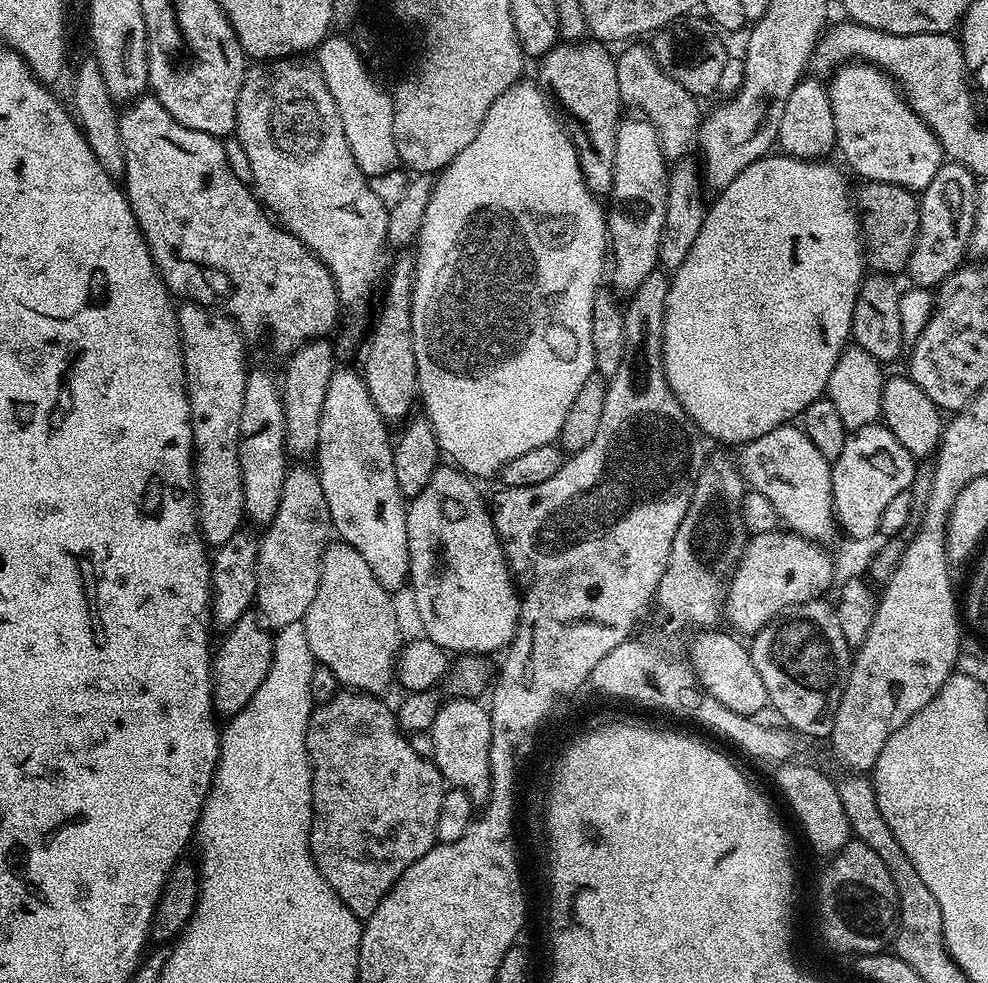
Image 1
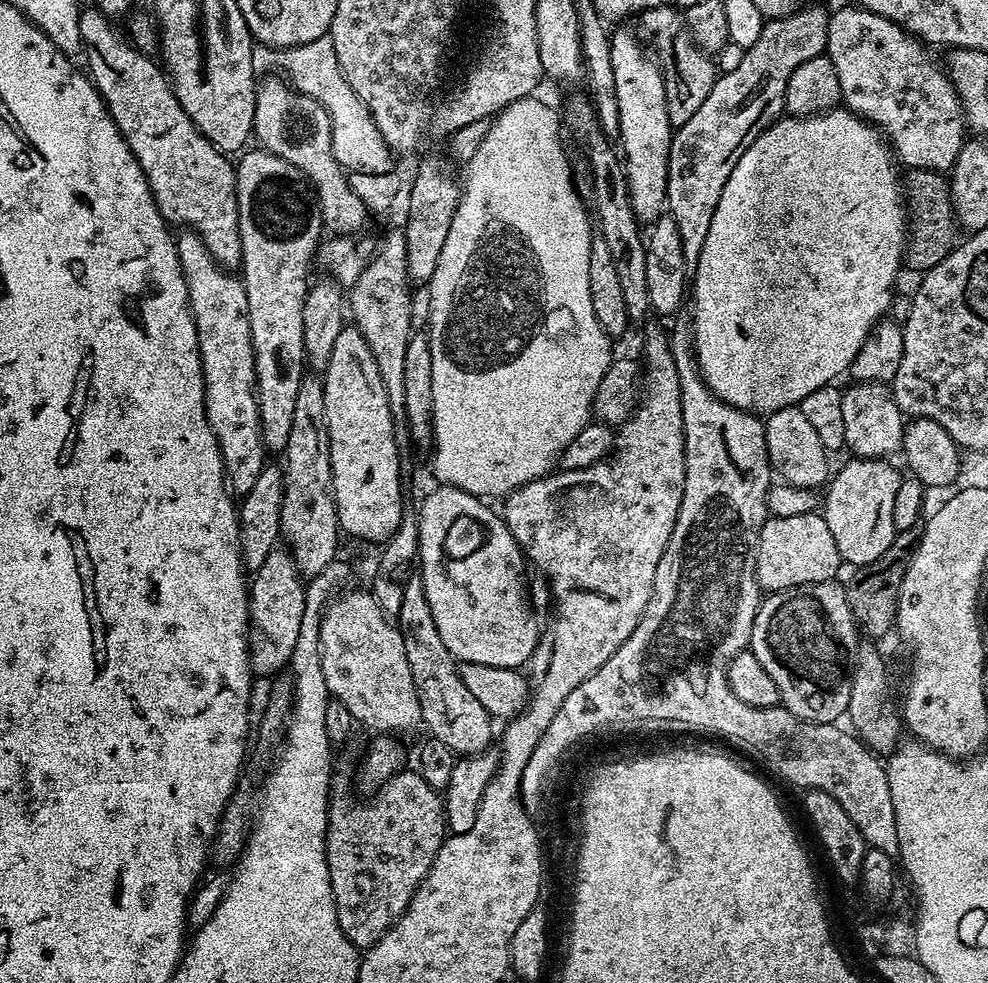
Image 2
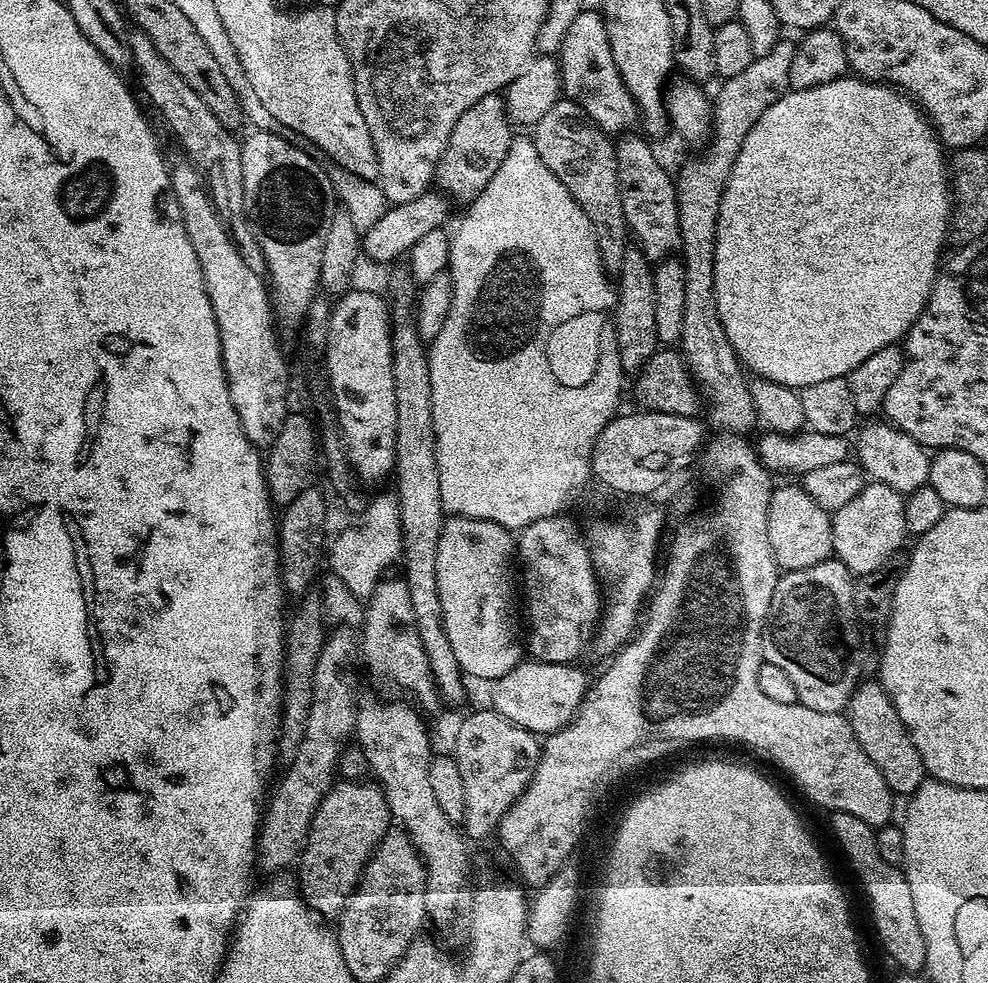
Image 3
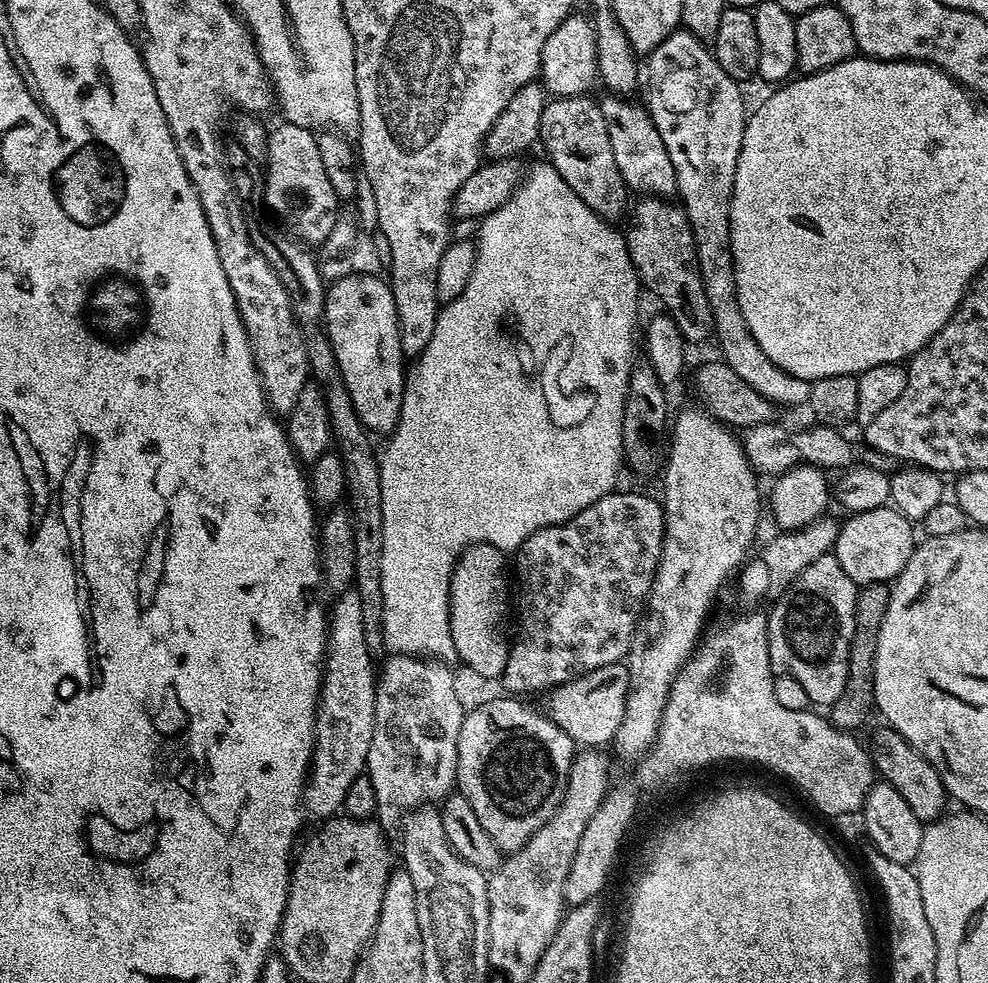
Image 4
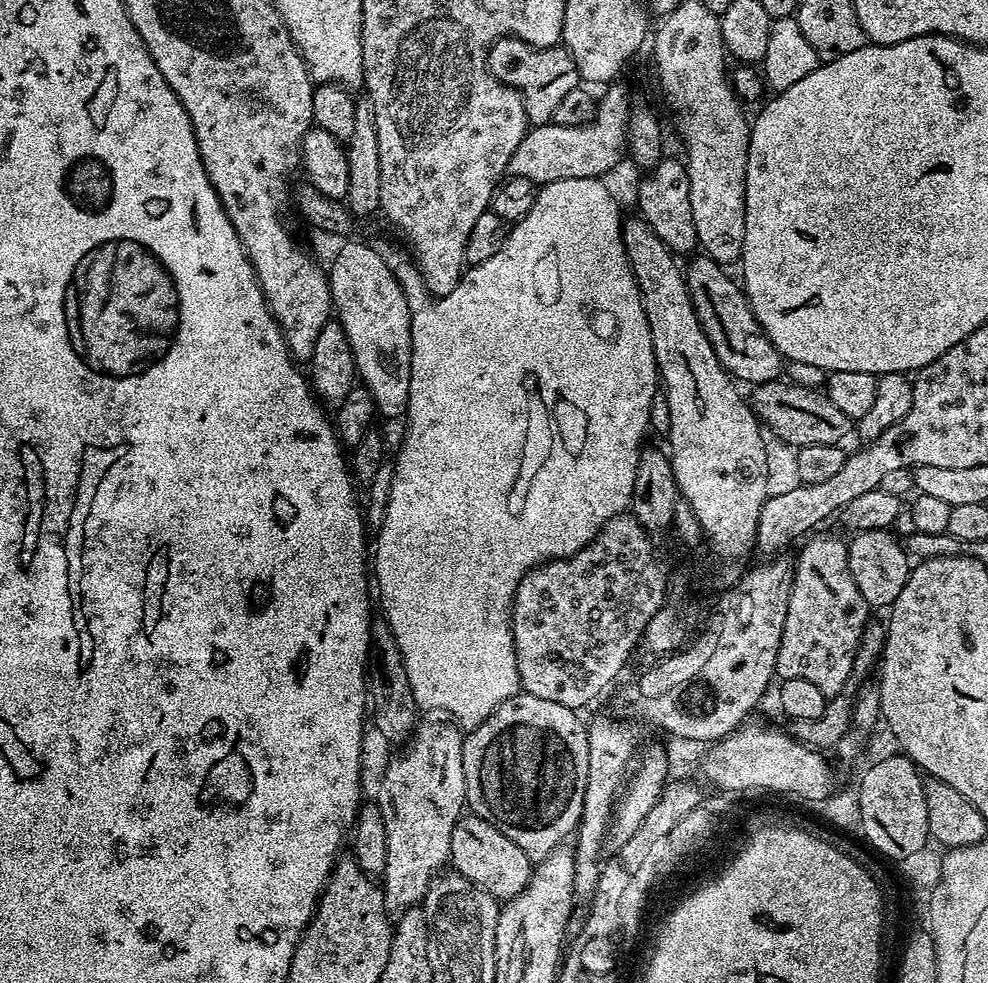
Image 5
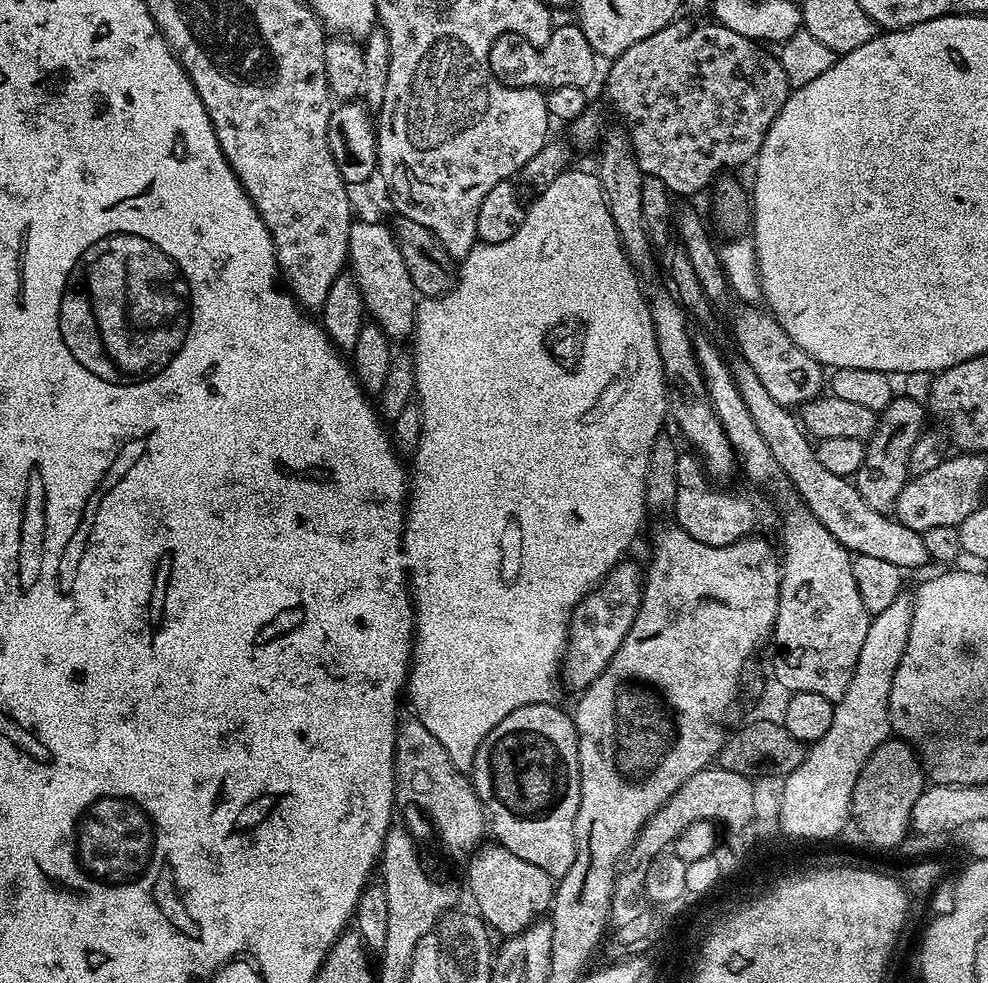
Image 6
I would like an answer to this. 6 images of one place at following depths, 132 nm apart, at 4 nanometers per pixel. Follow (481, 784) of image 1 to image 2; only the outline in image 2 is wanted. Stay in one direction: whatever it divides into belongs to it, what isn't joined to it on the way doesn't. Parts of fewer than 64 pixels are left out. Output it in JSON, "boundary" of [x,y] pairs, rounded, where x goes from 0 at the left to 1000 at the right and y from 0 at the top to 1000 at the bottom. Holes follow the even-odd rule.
{"boundary":[[[417,584],[409,593],[403,638],[411,657],[411,673],[415,673],[415,686],[419,690],[428,740],[433,740],[435,749],[450,756],[463,770],[479,769],[481,765],[491,764],[497,758],[494,756],[498,753],[500,730],[492,718],[488,718],[488,714],[484,714],[476,702],[472,702],[463,672],[455,661],[451,661],[451,653],[447,653],[447,648],[443,646],[443,637],[439,637],[439,627],[435,625],[431,600],[423,584]]]}

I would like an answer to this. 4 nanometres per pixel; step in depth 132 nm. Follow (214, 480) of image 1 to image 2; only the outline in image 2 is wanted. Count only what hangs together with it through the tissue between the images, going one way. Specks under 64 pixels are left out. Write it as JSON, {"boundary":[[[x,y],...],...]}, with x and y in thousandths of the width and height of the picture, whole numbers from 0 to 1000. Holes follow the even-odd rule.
{"boundary":[[[193,234],[183,237],[183,240],[181,237],[177,241],[178,257],[188,285],[190,310],[200,340],[209,425],[223,455],[232,497],[245,507],[251,502],[253,494],[257,494],[269,471],[269,457],[263,444],[257,352],[253,344],[249,295],[246,284],[215,261],[200,237]]]}

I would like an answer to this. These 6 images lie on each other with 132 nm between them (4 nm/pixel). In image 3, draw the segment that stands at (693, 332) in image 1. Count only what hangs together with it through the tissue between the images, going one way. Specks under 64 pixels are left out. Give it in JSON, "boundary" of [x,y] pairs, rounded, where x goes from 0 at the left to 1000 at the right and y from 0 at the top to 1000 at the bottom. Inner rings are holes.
{"boundary":[[[865,75],[850,77],[847,81],[841,81],[823,90],[799,92],[795,98],[787,100],[787,104],[783,104],[783,108],[779,108],[779,112],[775,112],[775,116],[771,116],[771,120],[767,120],[767,124],[763,124],[763,128],[759,128],[759,136],[755,136],[755,144],[751,144],[751,153],[747,153],[747,161],[739,173],[739,181],[735,185],[735,193],[731,197],[731,205],[727,214],[725,249],[723,250],[723,299],[727,311],[727,323],[735,336],[735,344],[739,344],[741,355],[745,357],[746,364],[762,384],[809,397],[816,393],[824,393],[824,389],[832,389],[836,385],[857,384],[859,378],[872,372],[872,368],[877,368],[877,364],[881,364],[881,360],[886,360],[887,357],[902,350],[911,350],[918,343],[919,337],[923,335],[927,325],[934,319],[937,307],[941,303],[943,292],[953,272],[951,255],[955,252],[955,244],[957,248],[962,240],[966,200],[962,194],[962,171],[957,166],[957,159],[955,163],[955,158],[957,158],[957,152],[951,145],[951,139],[948,138],[946,130],[943,129],[939,119],[935,117],[926,102],[906,89],[885,81],[872,81]]]}

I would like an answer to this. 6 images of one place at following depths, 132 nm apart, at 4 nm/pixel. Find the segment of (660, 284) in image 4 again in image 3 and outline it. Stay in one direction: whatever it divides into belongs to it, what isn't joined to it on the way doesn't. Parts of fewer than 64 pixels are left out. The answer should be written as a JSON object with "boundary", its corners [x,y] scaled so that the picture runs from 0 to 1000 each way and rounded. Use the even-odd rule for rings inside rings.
{"boundary":[[[632,136],[622,143],[626,193],[630,197],[630,218],[643,251],[657,267],[677,263],[688,251],[686,201],[681,176],[668,168],[664,155],[651,137]]]}

